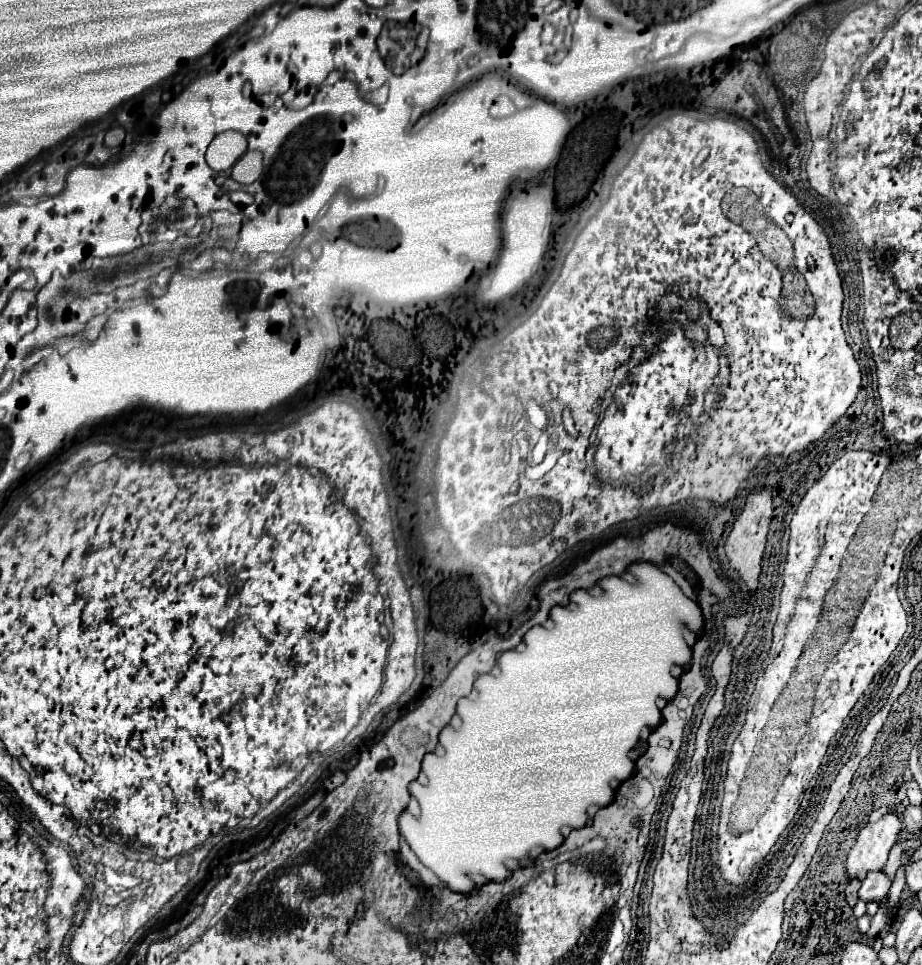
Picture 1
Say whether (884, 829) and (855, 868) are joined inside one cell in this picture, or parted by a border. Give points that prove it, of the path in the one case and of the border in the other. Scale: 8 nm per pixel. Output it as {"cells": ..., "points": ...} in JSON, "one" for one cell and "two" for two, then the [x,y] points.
{"cells":"one","points":[[876,851]]}

